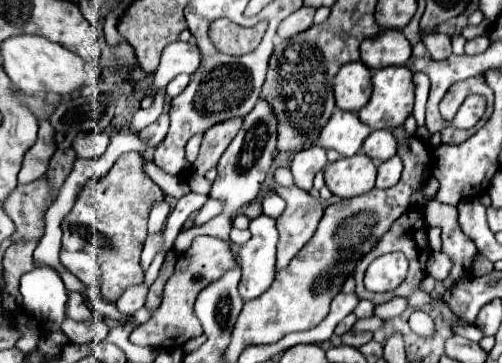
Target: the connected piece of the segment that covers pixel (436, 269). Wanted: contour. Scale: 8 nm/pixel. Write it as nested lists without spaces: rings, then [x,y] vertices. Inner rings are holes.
[[[437,252],[437,254],[431,254],[431,258],[427,262],[427,274],[431,274],[433,278],[439,278],[439,280],[445,280],[445,276],[449,276],[449,272],[451,272],[451,267],[451,260],[443,252]]]

